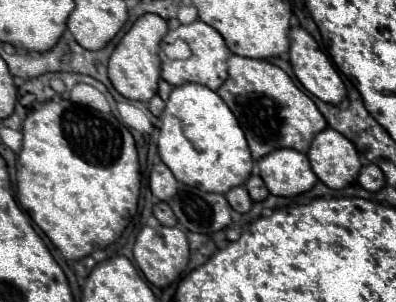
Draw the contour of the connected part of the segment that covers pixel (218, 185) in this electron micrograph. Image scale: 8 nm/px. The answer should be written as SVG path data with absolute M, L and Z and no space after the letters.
M184 83L172 89L160 119L158 151L178 181L222 195L246 183L254 159L238 119L216 91L200 83Z

